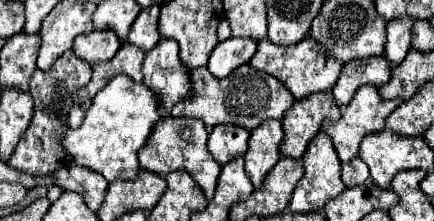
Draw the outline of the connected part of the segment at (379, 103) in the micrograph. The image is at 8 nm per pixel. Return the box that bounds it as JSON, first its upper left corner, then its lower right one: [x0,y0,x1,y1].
[321,85,403,161]

